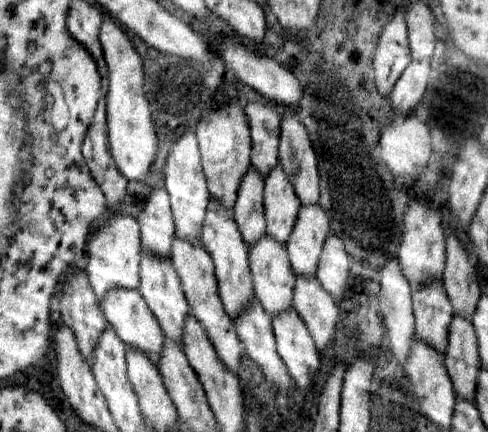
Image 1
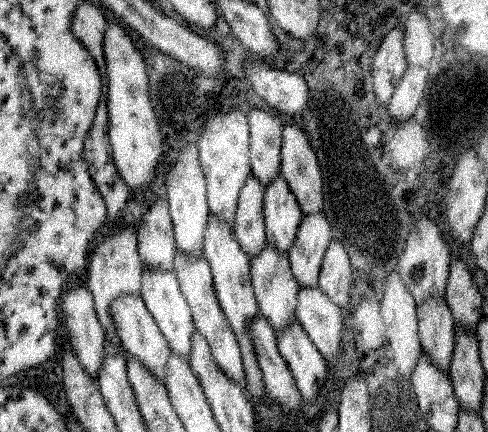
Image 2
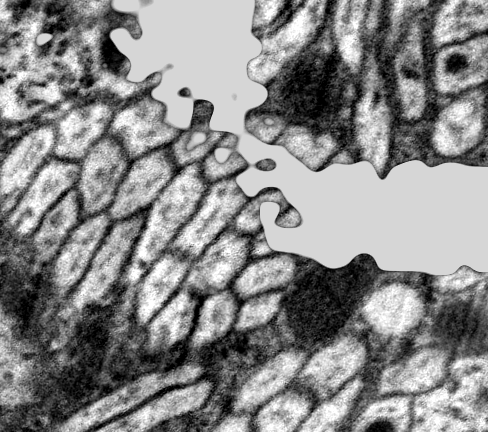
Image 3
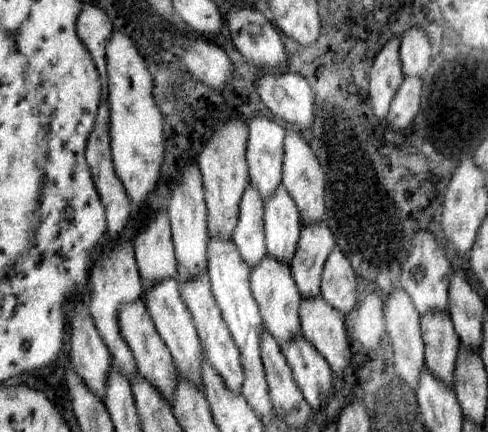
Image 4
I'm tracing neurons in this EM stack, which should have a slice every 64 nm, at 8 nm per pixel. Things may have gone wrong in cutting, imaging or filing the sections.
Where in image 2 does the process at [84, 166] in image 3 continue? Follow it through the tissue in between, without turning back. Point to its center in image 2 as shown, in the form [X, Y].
[136, 328]

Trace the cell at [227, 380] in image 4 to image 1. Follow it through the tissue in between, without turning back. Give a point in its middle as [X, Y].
[195, 269]

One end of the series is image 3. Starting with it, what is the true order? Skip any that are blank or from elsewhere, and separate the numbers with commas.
3, 1, 2, 4

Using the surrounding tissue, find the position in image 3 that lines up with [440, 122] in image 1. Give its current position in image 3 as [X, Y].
[433, 324]

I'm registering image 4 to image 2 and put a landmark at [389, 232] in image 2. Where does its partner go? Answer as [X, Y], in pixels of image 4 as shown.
[389, 232]

